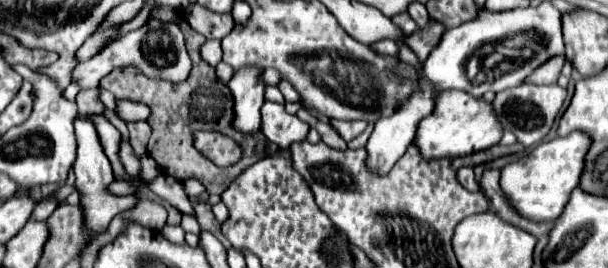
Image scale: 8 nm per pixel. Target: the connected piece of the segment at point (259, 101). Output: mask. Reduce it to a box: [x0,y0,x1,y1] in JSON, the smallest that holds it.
[229,67,265,133]

